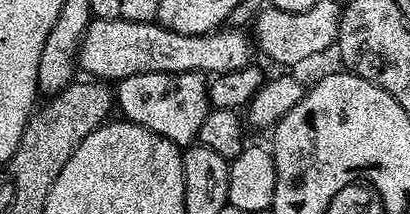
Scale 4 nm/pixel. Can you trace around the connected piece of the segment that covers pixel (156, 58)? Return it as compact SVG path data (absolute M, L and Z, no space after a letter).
M93 19L89 24L88 30L85 31L84 41L81 43L81 49L79 52L79 67L82 72L86 71L86 76L92 77L97 81L120 81L131 77L132 75L142 75L143 73L183 73L184 71L199 71L202 73L208 73L210 76L222 75L228 71L241 70L244 67L250 66L251 60L249 59L255 55L255 47L251 42L250 36L249 39L244 34L246 33L241 29L214 29L209 32L208 35L184 35L183 33L175 33L171 29L161 26L160 23L154 21L151 23L136 23L135 21L127 21L126 19Z

